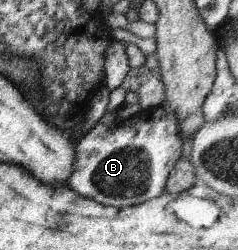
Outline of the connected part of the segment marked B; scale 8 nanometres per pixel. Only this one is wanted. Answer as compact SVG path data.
M159 105L140 110L132 117L113 121L109 125L96 123L86 135L77 141L74 149L74 171L66 181L67 185L97 203L122 208L142 204L164 193L166 179L181 153L183 140L177 136L174 111Z

